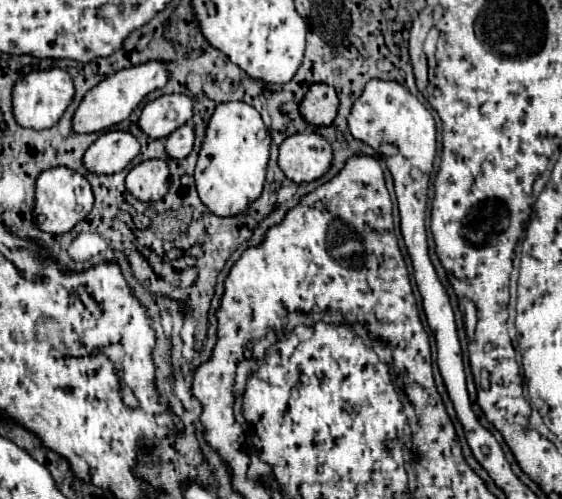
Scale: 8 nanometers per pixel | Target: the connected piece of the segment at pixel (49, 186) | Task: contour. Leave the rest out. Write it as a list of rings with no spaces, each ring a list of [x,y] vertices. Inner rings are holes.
[[[52,167],[38,175],[36,179],[36,193],[34,193],[34,221],[36,225],[50,233],[50,235],[62,235],[68,233],[78,221],[82,221],[94,203],[94,195],[90,189],[90,183],[76,171],[70,171],[68,167]]]

